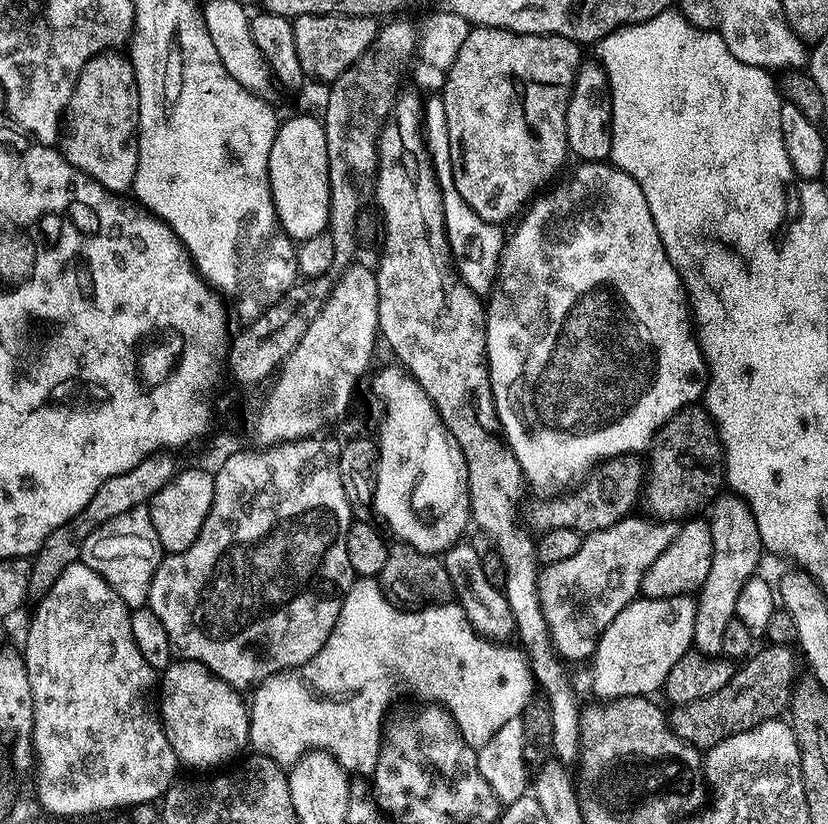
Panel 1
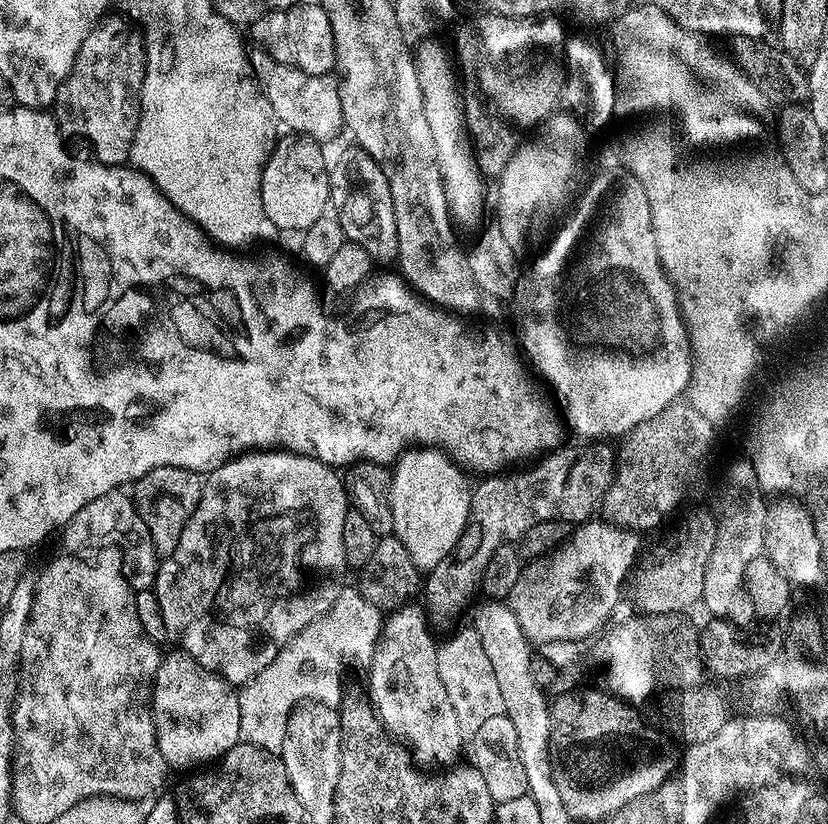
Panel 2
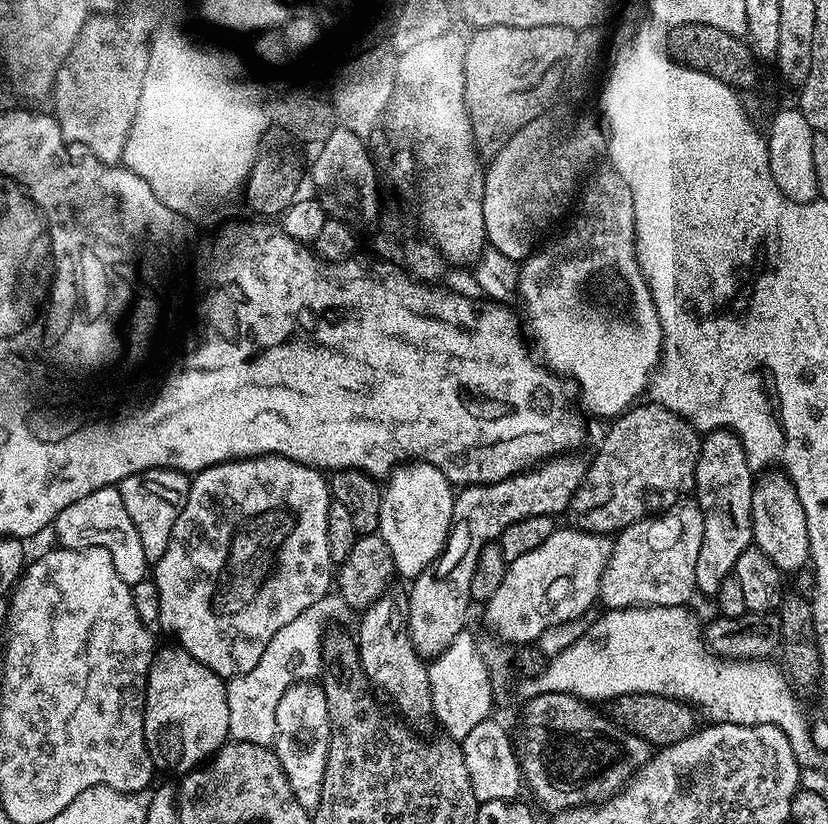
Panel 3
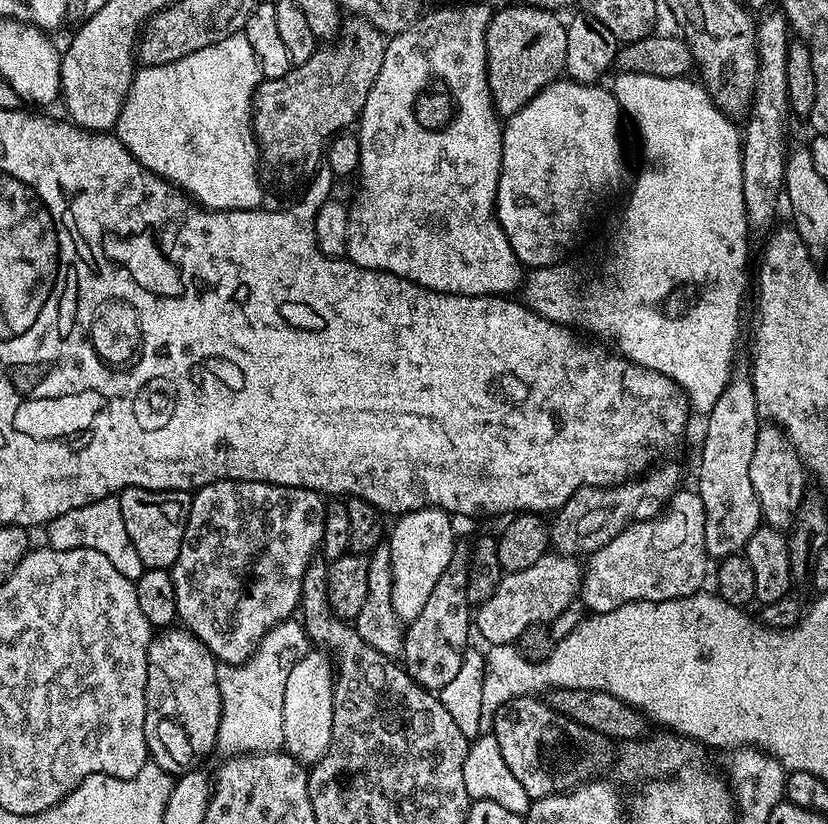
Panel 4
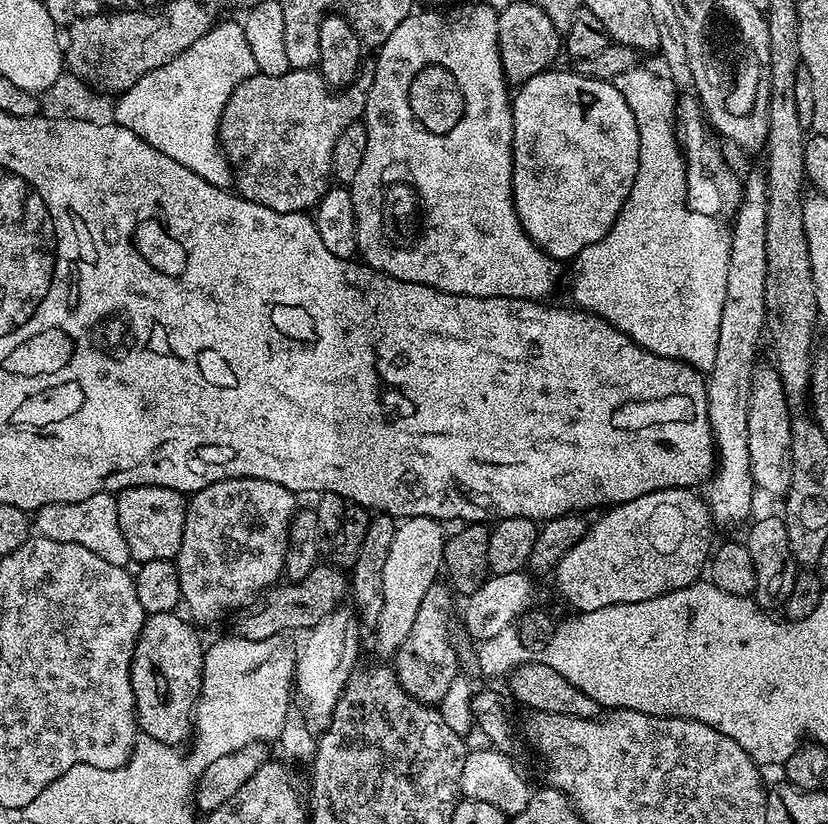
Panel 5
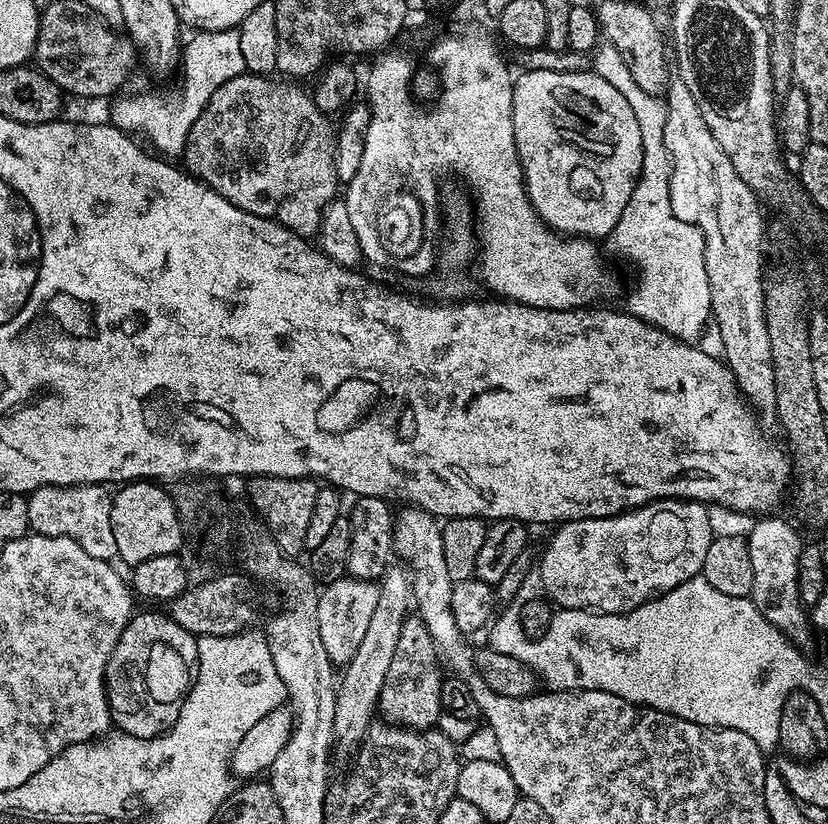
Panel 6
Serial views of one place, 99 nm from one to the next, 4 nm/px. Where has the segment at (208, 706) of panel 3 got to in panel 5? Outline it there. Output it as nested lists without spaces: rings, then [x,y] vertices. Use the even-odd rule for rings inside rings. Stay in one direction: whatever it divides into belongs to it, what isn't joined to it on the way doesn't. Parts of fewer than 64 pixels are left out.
[[[152,612],[145,619],[132,659],[132,689],[139,731],[149,740],[180,746],[194,732],[193,716],[196,699],[200,697],[205,645],[200,644],[193,625],[174,613]]]

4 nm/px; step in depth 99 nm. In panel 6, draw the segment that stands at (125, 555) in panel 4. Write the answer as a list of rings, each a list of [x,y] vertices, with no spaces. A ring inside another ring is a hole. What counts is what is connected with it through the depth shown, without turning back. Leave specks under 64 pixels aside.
[[[103,484],[42,486],[27,497],[31,531],[37,536],[65,536],[78,542],[86,554],[109,562],[115,561],[114,526],[110,526],[112,497],[113,493]]]

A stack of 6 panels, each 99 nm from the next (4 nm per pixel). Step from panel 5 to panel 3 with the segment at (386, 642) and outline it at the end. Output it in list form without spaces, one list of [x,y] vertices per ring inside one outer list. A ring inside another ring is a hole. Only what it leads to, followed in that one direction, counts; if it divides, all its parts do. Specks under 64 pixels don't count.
[[[416,462],[404,470],[396,480],[396,509],[392,512],[392,529],[386,532],[386,539],[396,572],[417,578],[427,573],[432,568],[431,564],[439,561],[448,547],[448,537],[454,523],[454,488],[432,464]]]

